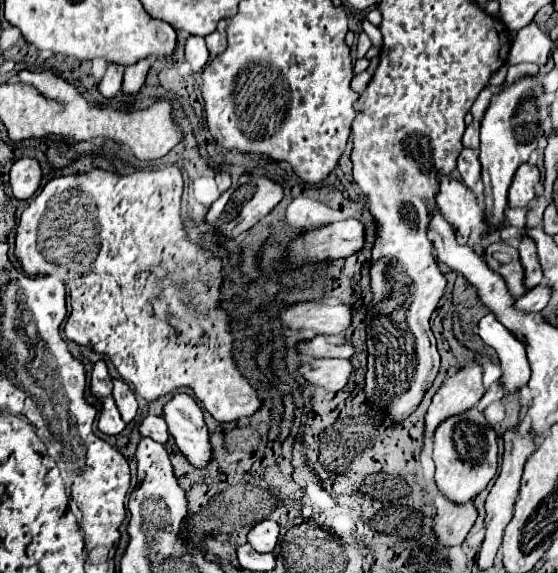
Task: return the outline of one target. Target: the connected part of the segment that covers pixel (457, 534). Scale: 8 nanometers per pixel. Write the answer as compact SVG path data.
M438 494L436 500L436 518L434 518L434 532L442 546L458 546L464 542L468 530L478 518L478 510L474 500L466 504L450 502L444 494Z

